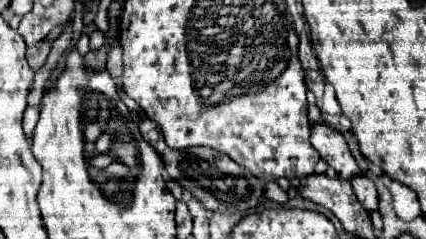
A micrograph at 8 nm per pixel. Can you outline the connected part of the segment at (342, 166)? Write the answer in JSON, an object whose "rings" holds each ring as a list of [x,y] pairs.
{"rings":[[[327,124],[311,126],[311,144],[319,152],[321,160],[325,160],[343,180],[351,180],[361,174],[355,158],[349,152],[349,146],[337,130]]]}

